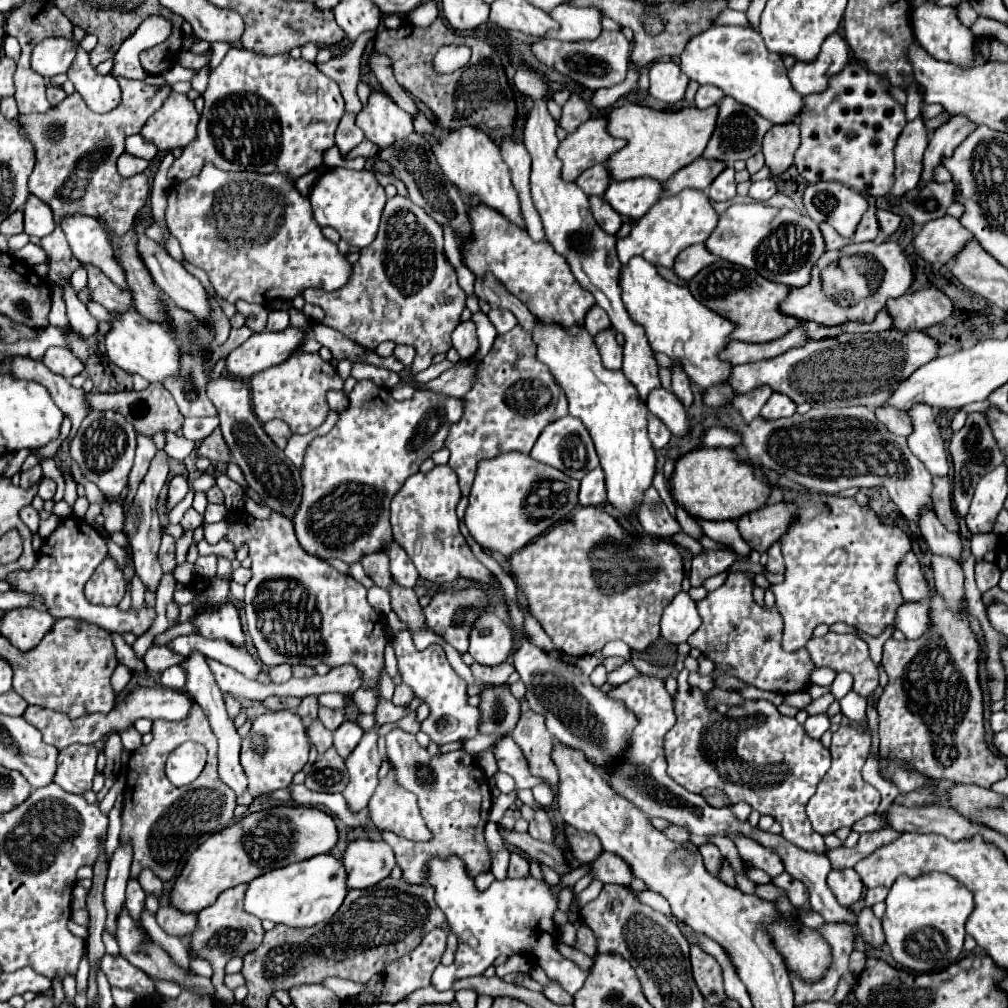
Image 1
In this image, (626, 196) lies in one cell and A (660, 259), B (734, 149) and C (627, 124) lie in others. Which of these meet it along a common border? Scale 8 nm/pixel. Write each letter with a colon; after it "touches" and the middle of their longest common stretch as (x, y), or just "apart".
A: touches (650, 207)
B: apart
C: touches (640, 177)

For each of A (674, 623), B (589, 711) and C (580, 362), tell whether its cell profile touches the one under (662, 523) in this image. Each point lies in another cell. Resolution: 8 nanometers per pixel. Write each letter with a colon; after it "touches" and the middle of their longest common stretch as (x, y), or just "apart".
A: apart
B: apart
C: touches (641, 499)

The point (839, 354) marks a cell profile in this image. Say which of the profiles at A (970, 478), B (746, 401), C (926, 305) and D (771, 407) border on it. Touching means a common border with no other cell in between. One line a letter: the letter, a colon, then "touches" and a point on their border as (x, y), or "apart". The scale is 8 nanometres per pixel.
A: apart
B: touches (757, 387)
C: touches (908, 329)
D: touches (786, 396)

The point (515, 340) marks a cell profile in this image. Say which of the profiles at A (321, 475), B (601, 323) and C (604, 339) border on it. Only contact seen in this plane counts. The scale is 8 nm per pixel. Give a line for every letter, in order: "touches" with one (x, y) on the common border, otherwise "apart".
A: touches (454, 423)
B: apart
C: apart

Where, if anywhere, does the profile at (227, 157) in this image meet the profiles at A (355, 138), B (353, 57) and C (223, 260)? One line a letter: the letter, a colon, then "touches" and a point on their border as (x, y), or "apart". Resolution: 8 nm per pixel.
A: touches (336, 127)
B: touches (333, 81)
C: touches (235, 171)

